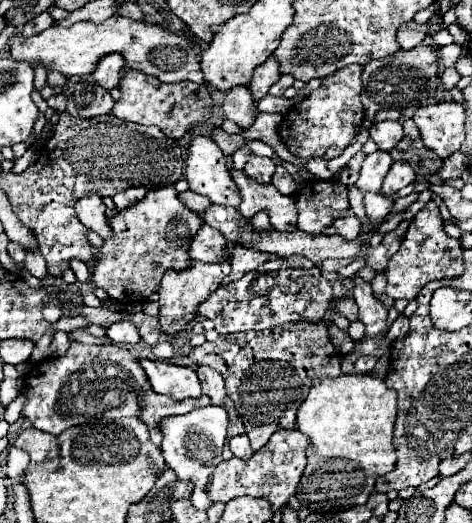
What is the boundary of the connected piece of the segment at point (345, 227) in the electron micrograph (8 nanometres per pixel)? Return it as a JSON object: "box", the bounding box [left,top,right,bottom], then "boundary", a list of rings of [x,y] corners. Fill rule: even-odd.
{"box":[334,213,360,241],"boundary":[[[348,213],[346,217],[340,217],[334,221],[334,229],[340,237],[346,237],[346,241],[352,241],[360,235],[360,223],[354,213]]]}

